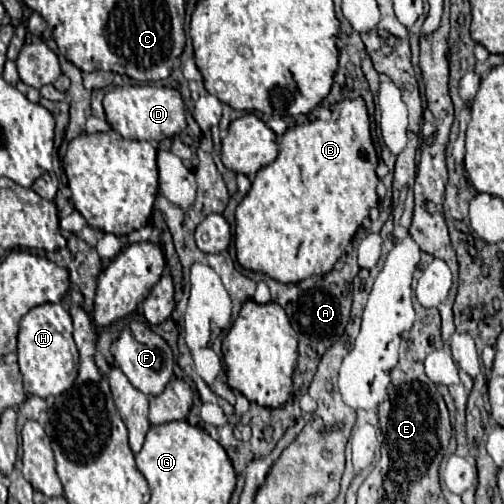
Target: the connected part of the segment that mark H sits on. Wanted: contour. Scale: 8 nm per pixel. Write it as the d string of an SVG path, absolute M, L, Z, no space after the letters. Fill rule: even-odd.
M60 304L36 306L20 320L18 366L20 366L20 372L24 376L26 394L48 398L48 396L58 396L58 394L70 390L70 386L74 384L76 374L78 374L78 350L76 350L76 344L72 340L72 318Z

